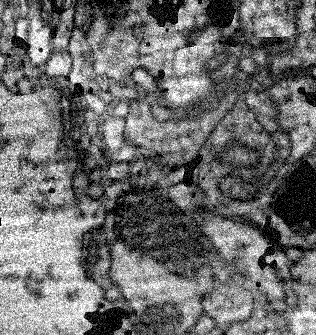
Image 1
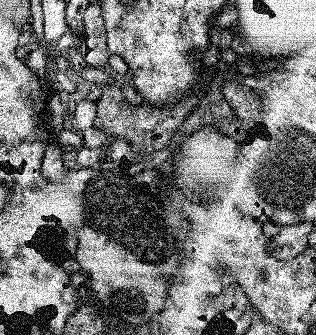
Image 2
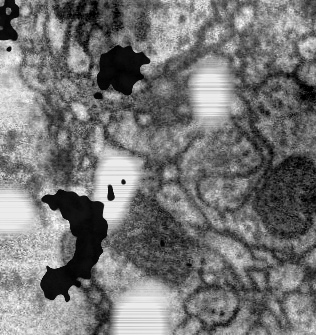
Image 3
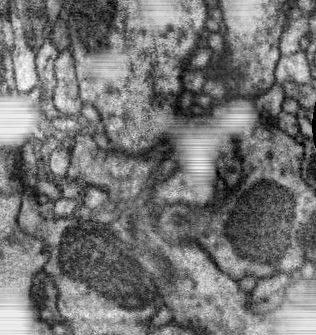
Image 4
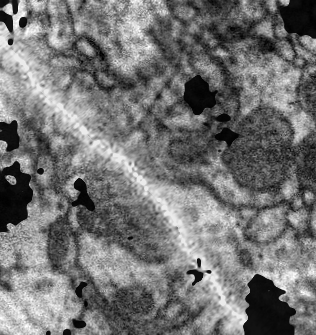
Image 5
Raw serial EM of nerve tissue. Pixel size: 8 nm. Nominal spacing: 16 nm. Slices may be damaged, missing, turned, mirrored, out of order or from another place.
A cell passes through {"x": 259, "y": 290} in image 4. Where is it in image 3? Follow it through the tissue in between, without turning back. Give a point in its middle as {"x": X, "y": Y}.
{"x": 286, "y": 278}

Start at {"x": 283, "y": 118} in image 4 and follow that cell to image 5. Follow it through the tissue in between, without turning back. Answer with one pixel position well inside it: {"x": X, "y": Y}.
{"x": 282, "y": 48}

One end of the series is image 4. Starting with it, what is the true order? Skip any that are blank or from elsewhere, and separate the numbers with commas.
4, 2, 5, 1, 3

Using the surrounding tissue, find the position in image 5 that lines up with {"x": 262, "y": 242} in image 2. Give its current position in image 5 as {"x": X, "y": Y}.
{"x": 243, "y": 225}

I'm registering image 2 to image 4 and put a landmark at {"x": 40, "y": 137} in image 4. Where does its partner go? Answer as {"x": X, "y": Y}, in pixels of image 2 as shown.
{"x": 66, "y": 87}

